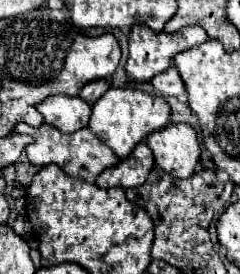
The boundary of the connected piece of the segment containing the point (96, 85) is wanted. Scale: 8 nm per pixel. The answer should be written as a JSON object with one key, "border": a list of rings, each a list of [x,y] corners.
{"border":[[[97,79],[97,81],[93,81],[93,83],[87,83],[87,85],[79,91],[79,97],[85,99],[89,105],[93,105],[107,89],[109,89],[107,81],[105,81],[105,79]]]}

